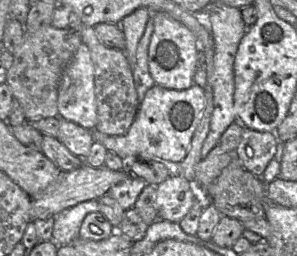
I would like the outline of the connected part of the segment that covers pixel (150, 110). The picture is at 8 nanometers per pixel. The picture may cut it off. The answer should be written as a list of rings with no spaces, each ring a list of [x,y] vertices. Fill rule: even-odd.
[[[195,83],[186,90],[166,89],[155,84],[140,102],[136,117],[125,135],[109,136],[96,129],[91,131],[94,142],[101,143],[122,159],[140,155],[180,164],[189,151],[204,108],[204,89]]]

